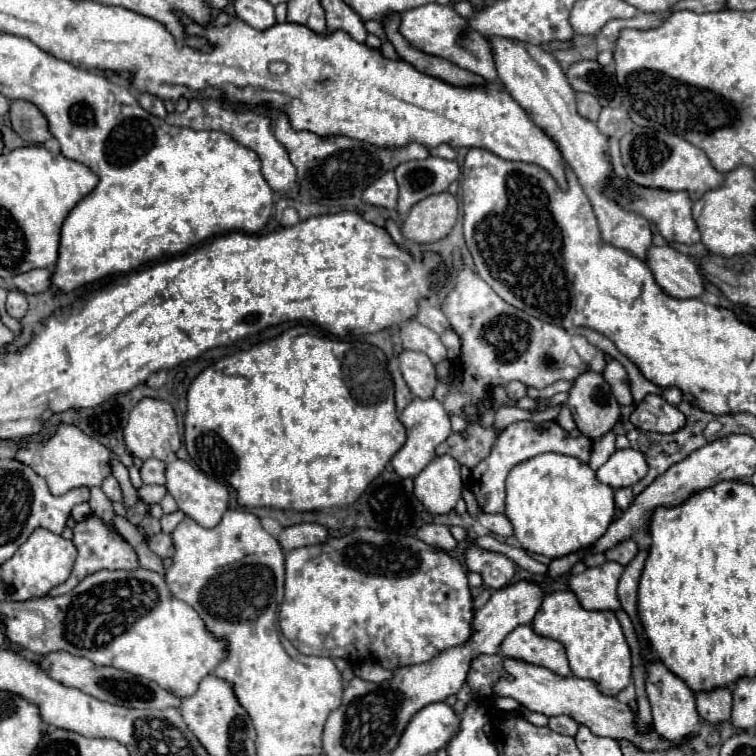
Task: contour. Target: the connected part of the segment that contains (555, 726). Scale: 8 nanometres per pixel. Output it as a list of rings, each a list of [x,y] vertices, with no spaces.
[[[559,715],[559,717],[549,717],[549,729],[557,731],[557,733],[561,733],[561,735],[571,735],[571,737],[573,737],[573,735],[577,733],[579,725],[577,725],[571,717]]]

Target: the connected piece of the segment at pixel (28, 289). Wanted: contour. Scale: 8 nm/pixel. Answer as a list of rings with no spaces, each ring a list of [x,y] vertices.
[[[31,269],[27,273],[15,275],[13,277],[13,285],[21,293],[41,293],[41,291],[45,291],[51,285],[49,277],[51,277],[49,269]]]

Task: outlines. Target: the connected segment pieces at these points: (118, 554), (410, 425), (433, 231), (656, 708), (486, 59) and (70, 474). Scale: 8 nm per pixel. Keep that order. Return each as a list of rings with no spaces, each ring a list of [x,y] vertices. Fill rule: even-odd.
[[[89,515],[85,517],[83,521],[79,521],[75,527],[73,527],[73,545],[77,547],[77,561],[73,565],[73,571],[69,575],[69,579],[51,589],[49,595],[65,595],[69,593],[73,587],[79,585],[79,581],[91,573],[97,573],[101,569],[123,569],[123,571],[135,571],[139,569],[139,557],[135,553],[135,549],[117,533],[117,529],[113,525],[107,525],[101,517],[97,515]]]
[[[413,399],[403,413],[399,415],[399,421],[405,425],[407,429],[407,441],[405,445],[393,455],[391,465],[395,469],[397,475],[401,477],[417,477],[435,457],[435,447],[439,443],[443,443],[449,435],[451,435],[451,423],[449,423],[449,413],[445,411],[443,403],[439,403],[437,399]]]
[[[449,191],[421,199],[409,211],[403,235],[415,243],[433,243],[443,239],[457,223],[457,199]]]
[[[661,661],[647,663],[645,689],[653,711],[653,727],[663,739],[671,743],[681,743],[685,737],[693,737],[697,733],[697,725],[701,717],[695,709],[695,693],[677,675],[673,675]]]
[[[427,3],[427,5],[421,5],[421,7],[401,13],[401,29],[399,31],[415,49],[419,49],[423,53],[449,59],[455,65],[459,65],[461,69],[467,69],[475,75],[485,77],[485,81],[489,81],[489,83],[497,79],[497,71],[493,65],[493,55],[491,55],[491,47],[489,47],[487,39],[483,35],[479,35],[477,31],[473,31],[467,25],[467,19],[461,17],[449,5]]]
[[[61,423],[55,435],[47,441],[31,441],[21,445],[15,451],[15,459],[31,467],[37,475],[41,475],[47,481],[49,491],[53,495],[61,495],[73,487],[99,487],[101,481],[111,473],[109,453],[111,451],[107,447],[103,447],[99,441],[93,441],[89,435],[81,433],[81,429],[77,429],[75,425]]]

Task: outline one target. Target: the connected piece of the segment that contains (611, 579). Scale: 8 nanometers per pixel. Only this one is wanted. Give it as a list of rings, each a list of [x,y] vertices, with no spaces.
[[[607,561],[601,567],[593,567],[579,575],[571,575],[569,589],[589,611],[617,611],[621,609],[617,599],[617,583],[621,573],[623,565]]]

